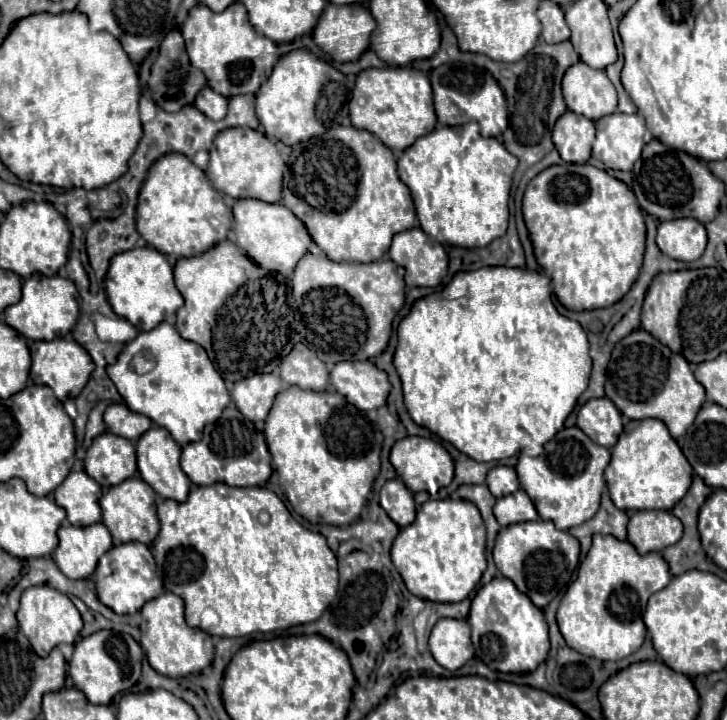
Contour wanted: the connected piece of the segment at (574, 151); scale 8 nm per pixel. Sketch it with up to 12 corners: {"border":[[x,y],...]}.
{"border":[[567,110],[553,128],[565,162],[585,164],[593,120]]}

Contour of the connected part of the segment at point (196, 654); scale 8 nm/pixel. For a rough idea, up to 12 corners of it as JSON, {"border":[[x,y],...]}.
{"border":[[173,592],[141,608],[141,646],[171,678],[213,662],[213,640],[187,626]]}

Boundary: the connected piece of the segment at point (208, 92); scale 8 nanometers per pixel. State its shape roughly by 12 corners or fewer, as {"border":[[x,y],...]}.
{"border":[[205,86],[195,98],[197,110],[211,120],[227,114],[227,98]]}

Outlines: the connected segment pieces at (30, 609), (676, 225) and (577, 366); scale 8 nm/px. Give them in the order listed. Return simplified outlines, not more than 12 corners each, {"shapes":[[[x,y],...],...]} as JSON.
{"shapes":[[[47,584],[21,594],[19,628],[39,656],[83,628],[69,596]],[[695,218],[661,222],[657,246],[675,260],[699,260],[707,246]],[[543,270],[457,272],[397,326],[409,416],[545,456],[591,376]]]}

